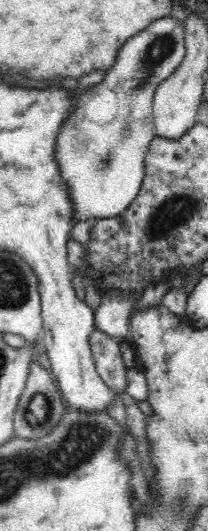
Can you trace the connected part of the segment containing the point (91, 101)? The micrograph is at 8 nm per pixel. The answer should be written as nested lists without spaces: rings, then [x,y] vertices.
[[[170,16],[154,20],[145,30],[141,30],[141,32],[138,32],[135,36],[131,36],[131,38],[125,41],[125,44],[117,50],[117,54],[115,54],[115,62],[113,62],[113,64],[111,64],[111,66],[106,70],[101,83],[87,89],[83,94],[79,95],[79,102],[75,104],[75,110],[69,114],[67,122],[63,124],[63,130],[59,130],[59,140],[57,140],[57,144],[59,144],[59,146],[57,146],[59,170],[61,170],[61,176],[63,176],[65,184],[67,184],[67,197],[69,197],[69,201],[71,201],[71,209],[74,211],[74,218],[72,219],[74,220],[73,224],[90,222],[92,218],[98,219],[121,215],[137,196],[145,174],[144,162],[146,152],[149,143],[155,137],[154,123],[152,122],[152,102],[154,92],[157,86],[159,86],[161,82],[167,80],[167,78],[170,78],[179,64],[181,64],[181,60],[183,60],[183,56],[185,56],[185,45],[183,45],[184,32],[185,26],[181,26],[181,24],[177,23],[177,21]]]

